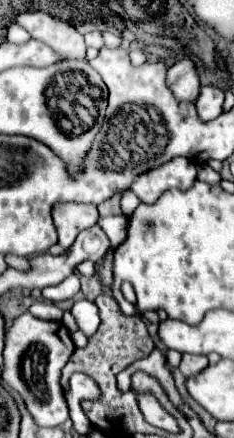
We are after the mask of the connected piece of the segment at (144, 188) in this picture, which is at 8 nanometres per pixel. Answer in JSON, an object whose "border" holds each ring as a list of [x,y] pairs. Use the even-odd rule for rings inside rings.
{"border":[[[175,157],[175,161],[169,161],[167,165],[159,165],[159,169],[151,169],[147,173],[141,173],[133,183],[131,191],[139,197],[143,203],[155,203],[159,195],[167,189],[181,189],[187,191],[197,177],[195,163],[187,157]]]}

